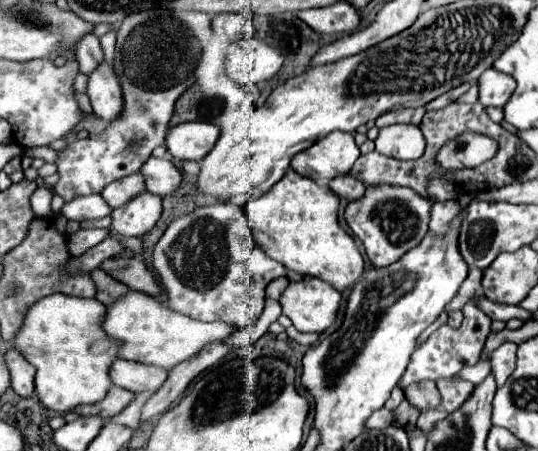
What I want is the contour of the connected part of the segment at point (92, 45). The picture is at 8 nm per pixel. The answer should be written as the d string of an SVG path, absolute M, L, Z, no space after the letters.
M87 34L79 46L77 46L77 62L83 74L91 74L91 70L95 70L95 66L99 66L99 62L103 62L103 50L99 44L99 38L95 34Z

